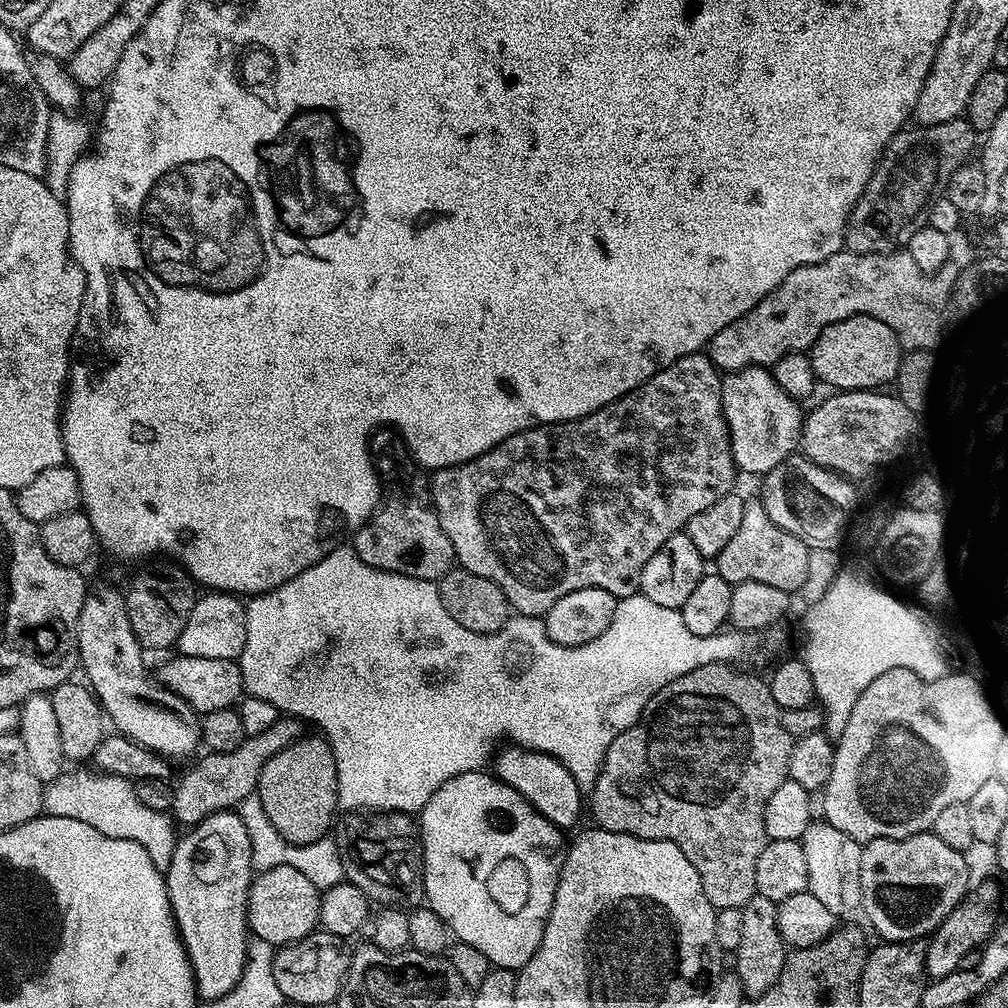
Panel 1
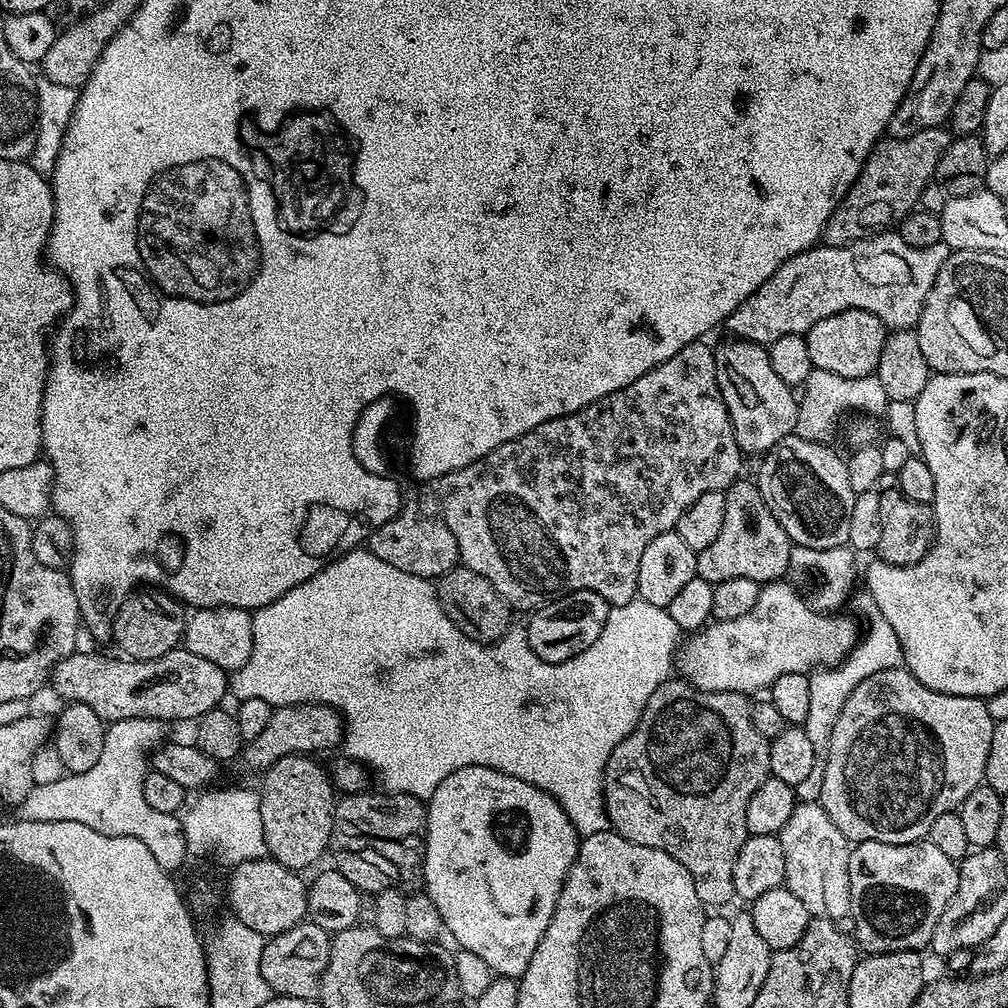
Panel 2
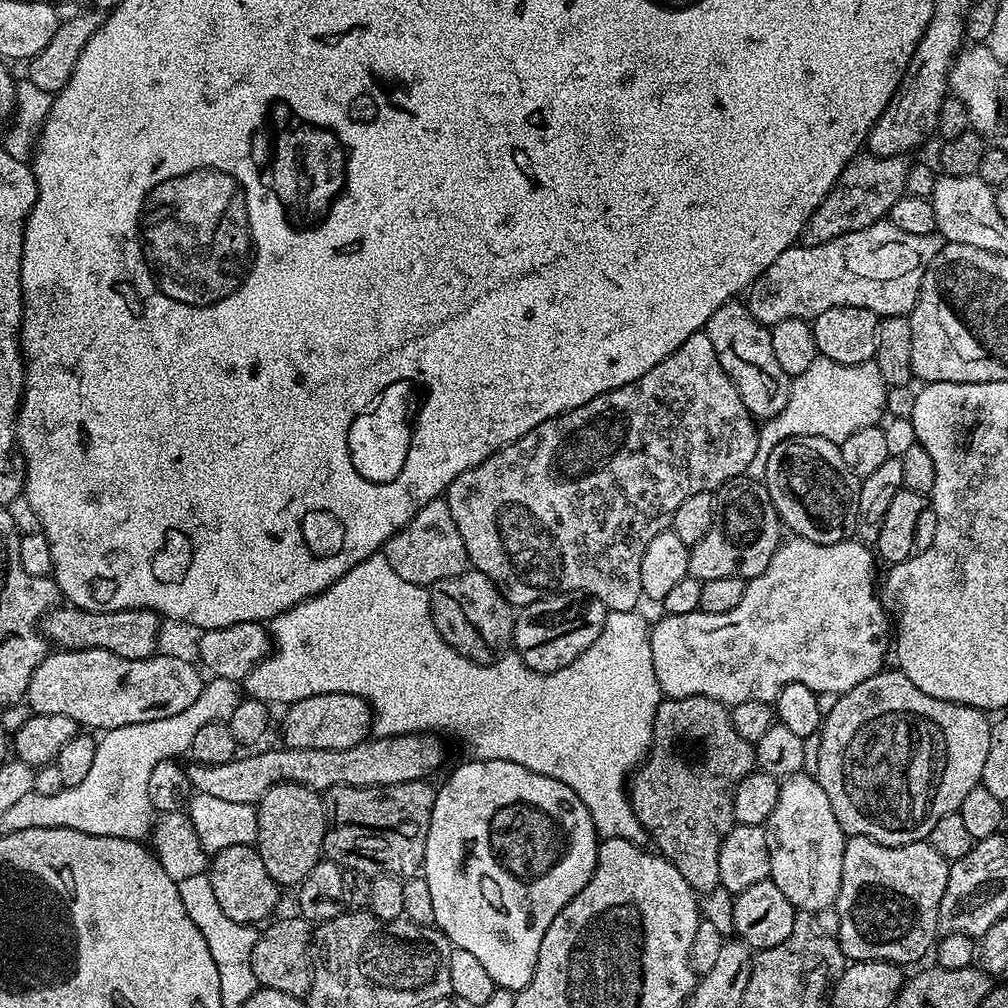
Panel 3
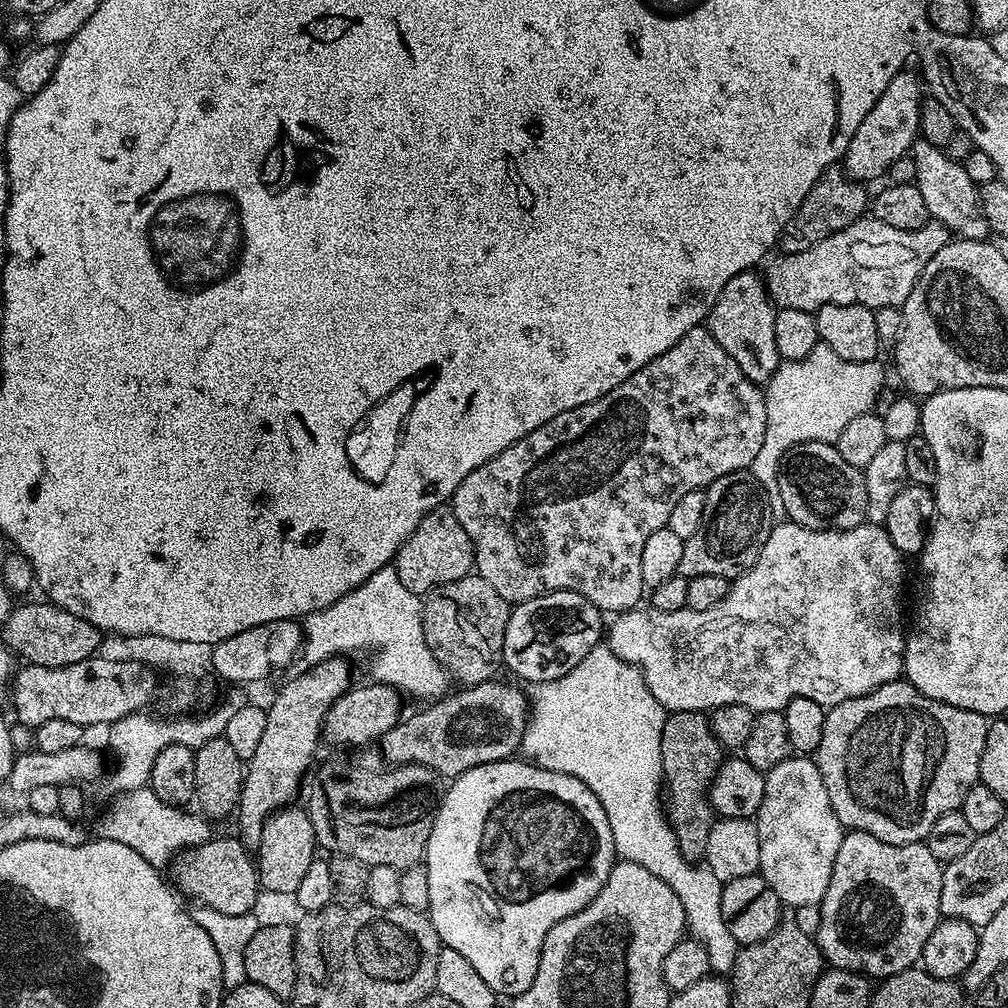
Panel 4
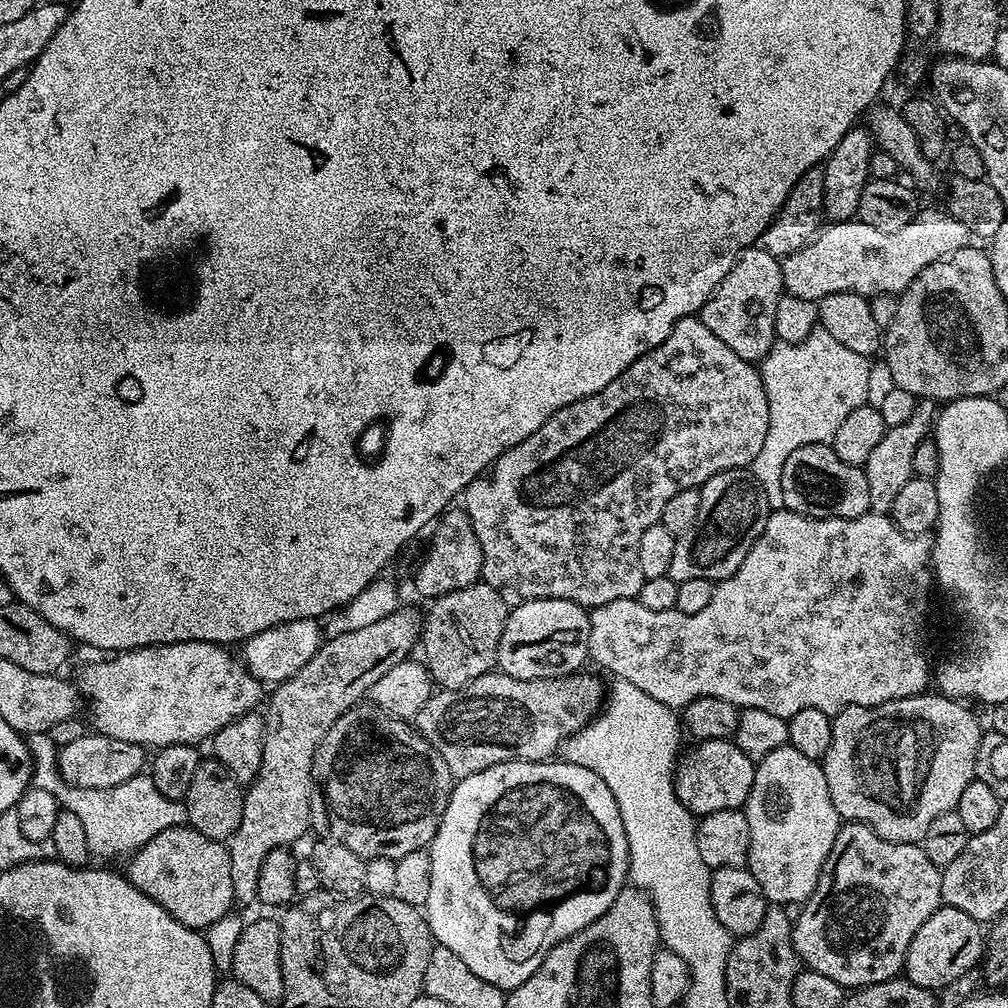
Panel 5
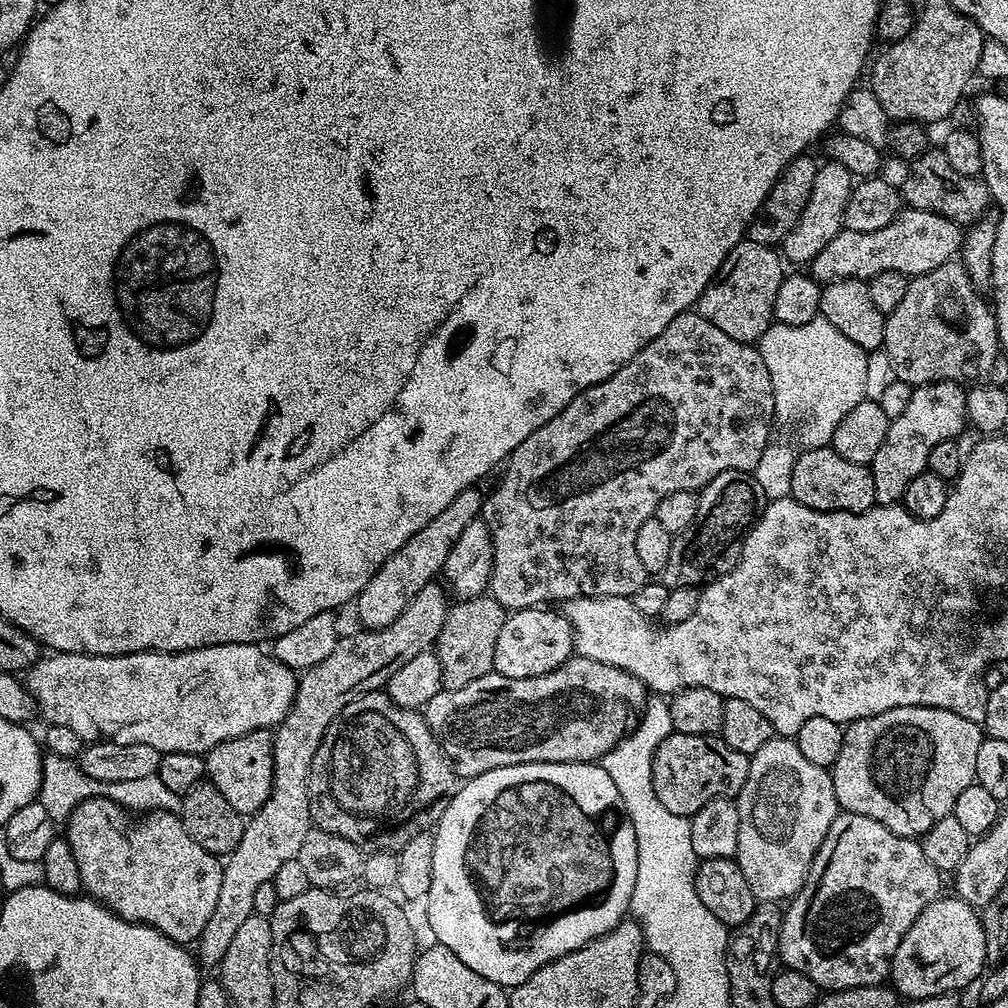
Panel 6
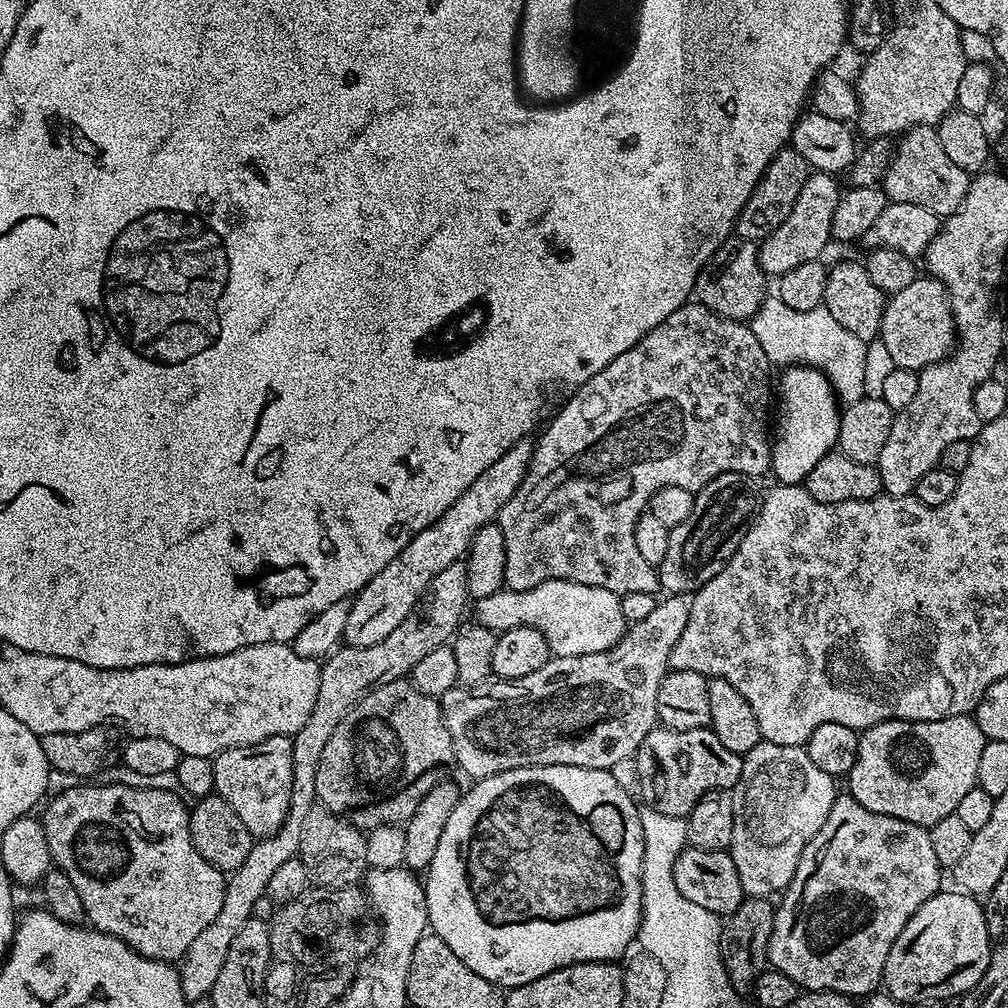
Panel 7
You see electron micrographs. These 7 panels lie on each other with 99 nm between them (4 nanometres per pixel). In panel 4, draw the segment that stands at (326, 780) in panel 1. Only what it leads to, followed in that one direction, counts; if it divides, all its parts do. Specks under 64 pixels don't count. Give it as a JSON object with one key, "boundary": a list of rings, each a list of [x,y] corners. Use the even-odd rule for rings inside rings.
{"boundary":[[[297,806],[280,808],[268,817],[268,821],[262,826],[262,838],[260,843],[254,848],[254,863],[256,874],[260,877],[260,887],[265,893],[273,892],[276,896],[295,897],[298,885],[302,882],[310,862],[317,859],[316,852],[316,828],[312,825],[312,820]]]}

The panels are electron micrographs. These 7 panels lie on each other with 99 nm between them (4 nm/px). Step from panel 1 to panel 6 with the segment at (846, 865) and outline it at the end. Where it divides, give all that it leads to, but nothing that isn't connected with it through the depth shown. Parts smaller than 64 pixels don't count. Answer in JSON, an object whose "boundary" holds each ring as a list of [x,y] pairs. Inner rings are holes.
{"boundary":[[[773,738],[755,752],[748,761],[746,782],[739,796],[735,797],[738,806],[738,850],[734,857],[742,870],[742,878],[750,882],[750,890],[760,902],[787,902],[804,885],[806,874],[818,846],[830,830],[830,822],[838,815],[838,805],[834,798],[834,786],[829,769],[814,766],[814,762],[802,755],[795,739]]]}

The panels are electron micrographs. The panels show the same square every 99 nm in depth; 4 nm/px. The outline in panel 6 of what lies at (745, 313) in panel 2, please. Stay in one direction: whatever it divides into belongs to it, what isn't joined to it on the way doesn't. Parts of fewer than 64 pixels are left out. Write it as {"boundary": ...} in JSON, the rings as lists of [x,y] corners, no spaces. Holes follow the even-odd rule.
{"boundary":[[[905,207],[882,230],[850,230],[844,228],[823,248],[822,254],[814,257],[810,265],[810,275],[821,282],[833,280],[869,281],[883,272],[901,272],[909,278],[921,276],[938,266],[949,263],[952,256],[961,251],[964,232],[961,225],[950,218],[939,216],[926,210]]]}

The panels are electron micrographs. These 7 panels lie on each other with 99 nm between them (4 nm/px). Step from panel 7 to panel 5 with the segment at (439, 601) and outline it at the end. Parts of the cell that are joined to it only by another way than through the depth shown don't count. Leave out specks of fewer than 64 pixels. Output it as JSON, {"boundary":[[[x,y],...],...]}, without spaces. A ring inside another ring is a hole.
{"boundary":[[[397,607],[396,611],[390,613],[386,618],[378,618],[378,622],[370,622],[370,626],[362,626],[362,630],[350,630],[346,634],[338,634],[337,636],[325,639],[320,645],[318,654],[314,654],[314,658],[310,658],[310,662],[306,662],[306,666],[302,666],[302,670],[298,670],[298,674],[294,674],[288,680],[283,680],[280,684],[275,685],[271,689],[272,697],[268,700],[268,712],[264,716],[264,745],[262,746],[262,766],[258,770],[256,779],[247,785],[244,794],[244,809],[242,810],[242,822],[238,822],[238,830],[234,830],[234,834],[226,841],[228,853],[230,854],[230,878],[234,881],[234,894],[236,900],[256,900],[256,891],[258,890],[258,870],[262,870],[262,862],[266,862],[266,854],[270,854],[275,848],[292,846],[292,843],[303,834],[308,828],[308,823],[312,820],[312,788],[314,792],[314,777],[312,774],[312,759],[318,750],[318,746],[322,742],[322,738],[326,734],[326,730],[330,730],[330,726],[334,726],[334,722],[342,714],[346,714],[346,710],[357,707],[369,695],[371,687],[374,686],[378,678],[382,678],[391,667],[398,666],[413,655],[412,647],[417,647],[418,641],[422,636],[422,616],[416,613],[412,608]]]}

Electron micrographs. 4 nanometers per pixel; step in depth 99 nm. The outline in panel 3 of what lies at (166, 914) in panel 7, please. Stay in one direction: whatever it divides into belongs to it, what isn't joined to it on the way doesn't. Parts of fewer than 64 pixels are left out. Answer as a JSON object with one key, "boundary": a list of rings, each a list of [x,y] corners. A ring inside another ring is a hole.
{"boundary":[[[253,845],[228,846],[226,850],[215,853],[211,857],[207,875],[214,886],[214,898],[218,898],[218,906],[222,906],[224,913],[234,918],[234,922],[256,926],[259,920],[267,921],[273,915],[271,912],[280,900],[282,888],[274,882],[274,878],[270,878]]]}

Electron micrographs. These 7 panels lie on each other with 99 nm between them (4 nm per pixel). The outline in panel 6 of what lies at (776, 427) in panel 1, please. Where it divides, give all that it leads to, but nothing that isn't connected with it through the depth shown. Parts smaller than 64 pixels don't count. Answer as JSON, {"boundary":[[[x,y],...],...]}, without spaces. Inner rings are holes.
{"boundary":[[[747,238],[739,240],[734,250],[726,254],[716,277],[706,286],[706,290],[702,290],[694,305],[695,311],[706,318],[706,322],[718,326],[722,334],[730,334],[730,338],[743,344],[755,345],[774,322],[774,298],[785,275],[781,253],[775,247]]]}

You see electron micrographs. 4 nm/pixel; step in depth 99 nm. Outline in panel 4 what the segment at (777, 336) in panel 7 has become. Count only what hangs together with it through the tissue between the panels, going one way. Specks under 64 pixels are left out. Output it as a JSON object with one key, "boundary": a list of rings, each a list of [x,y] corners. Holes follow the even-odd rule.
{"boundary":[[[818,343],[806,358],[785,360],[768,379],[764,401],[766,402],[766,438],[762,450],[754,457],[752,477],[760,483],[768,499],[773,521],[785,519],[782,498],[778,494],[776,472],[785,452],[802,442],[835,444],[838,434],[858,414],[873,411],[876,399],[886,386],[884,368],[879,359],[870,362],[846,362],[838,358],[830,346]]]}

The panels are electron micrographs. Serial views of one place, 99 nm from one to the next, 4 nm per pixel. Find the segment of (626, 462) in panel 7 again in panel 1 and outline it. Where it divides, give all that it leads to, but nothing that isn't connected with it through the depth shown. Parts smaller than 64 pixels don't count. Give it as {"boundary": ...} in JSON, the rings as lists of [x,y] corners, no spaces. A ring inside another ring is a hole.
{"boundary":[[[703,351],[691,352],[674,362],[670,362],[670,366],[658,370],[658,374],[654,374],[646,382],[642,382],[642,386],[630,390],[622,398],[618,398],[614,402],[610,402],[606,406],[602,406],[598,410],[586,414],[582,418],[564,420],[560,424],[537,424],[534,428],[527,428],[510,438],[506,438],[502,442],[498,442],[498,446],[486,450],[486,454],[482,454],[470,462],[455,464],[449,468],[435,469],[431,473],[432,488],[430,487],[430,495],[432,497],[432,506],[438,514],[438,522],[442,526],[442,530],[446,530],[446,538],[450,538],[450,546],[454,546],[456,564],[461,568],[465,568],[470,574],[478,574],[482,578],[490,578],[500,587],[502,594],[506,594],[509,605],[522,616],[543,617],[544,613],[550,610],[550,606],[554,606],[554,602],[558,602],[558,598],[566,598],[566,594],[570,594],[574,590],[597,588],[598,590],[606,590],[610,594],[614,594],[617,598],[637,595],[640,591],[642,566],[646,566],[646,562],[650,562],[650,558],[654,555],[654,550],[658,550],[658,546],[662,546],[662,542],[666,542],[666,538],[670,538],[676,532],[685,531],[690,518],[694,518],[694,514],[702,514],[702,510],[706,510],[706,506],[714,506],[714,502],[718,502],[718,498],[729,495],[733,491],[732,483],[735,482],[736,476],[738,477],[738,469],[732,461],[732,447],[728,442],[728,424],[724,421],[724,411],[722,410],[722,402],[720,401],[721,379],[721,373],[713,366],[712,360]]]}

